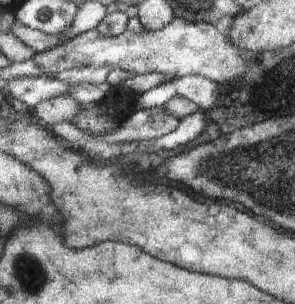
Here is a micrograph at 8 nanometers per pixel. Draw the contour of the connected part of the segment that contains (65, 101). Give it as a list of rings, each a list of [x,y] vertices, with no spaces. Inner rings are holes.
[[[59,96],[53,100],[41,102],[41,105],[36,107],[38,115],[36,119],[39,119],[44,126],[52,127],[53,124],[59,124],[59,122],[72,123],[81,112],[83,112],[81,104],[69,96]]]

